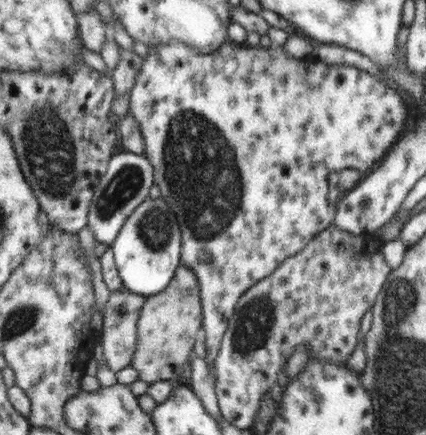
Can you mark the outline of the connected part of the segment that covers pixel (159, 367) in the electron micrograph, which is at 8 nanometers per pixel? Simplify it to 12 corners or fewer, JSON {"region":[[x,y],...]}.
{"region":[[193,271],[174,273],[138,313],[130,369],[171,379],[201,325]]}

